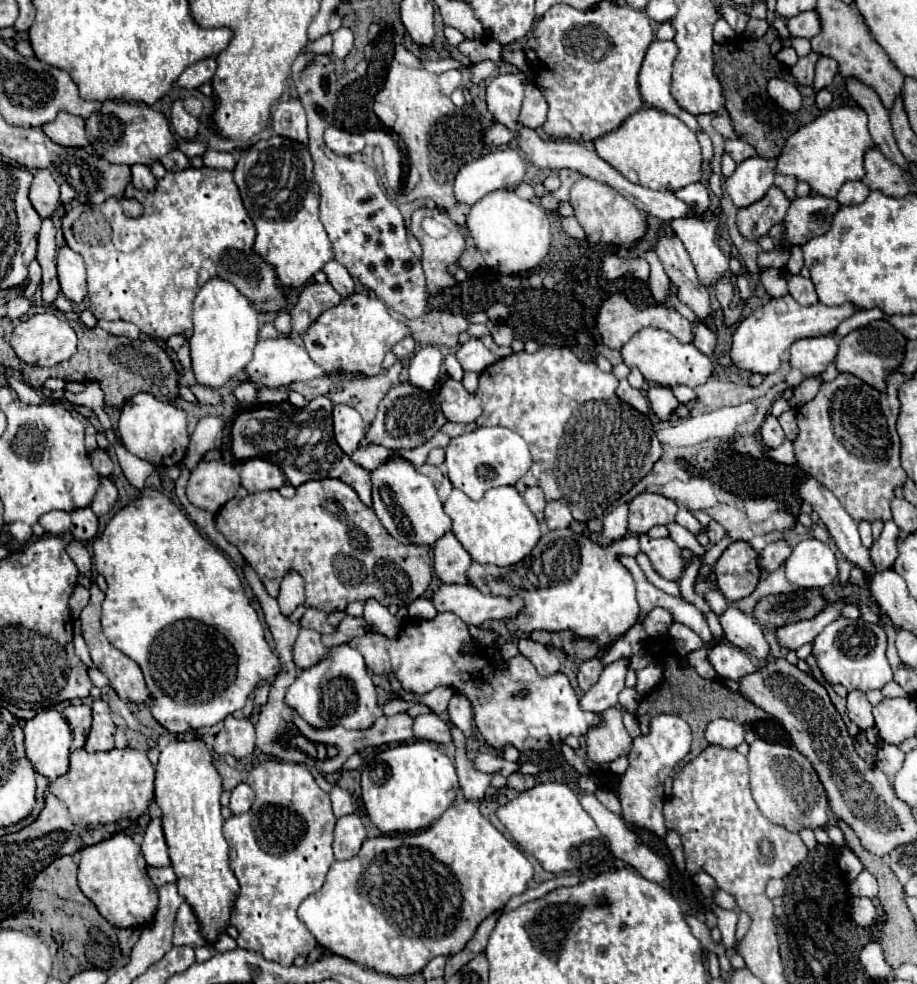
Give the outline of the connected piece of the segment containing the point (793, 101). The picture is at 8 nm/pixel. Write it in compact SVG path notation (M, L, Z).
M773 78L769 80L769 96L787 112L797 112L801 108L801 94L795 88L795 84L781 80L781 78Z

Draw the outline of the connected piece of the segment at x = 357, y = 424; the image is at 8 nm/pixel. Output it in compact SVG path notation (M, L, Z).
M337 404L333 408L333 428L337 444L349 456L359 448L361 440L367 434L367 424L363 422L361 414L345 404Z

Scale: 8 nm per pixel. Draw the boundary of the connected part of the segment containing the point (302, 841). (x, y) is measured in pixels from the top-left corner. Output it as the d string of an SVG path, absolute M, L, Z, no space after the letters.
M265 760L251 770L251 786L255 790L253 810L243 812L239 816L229 816L223 824L223 834L229 842L229 866L241 886L241 892L233 906L231 924L239 930L237 944L241 948L257 952L269 962L291 966L295 956L309 954L315 946L313 934L297 918L297 908L307 896L315 894L325 884L327 872L335 862L335 816L331 810L329 794L315 784L311 772L303 764Z

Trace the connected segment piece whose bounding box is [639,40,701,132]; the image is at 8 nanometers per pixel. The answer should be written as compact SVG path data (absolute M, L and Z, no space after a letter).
M655 40L643 60L641 74L639 74L639 86L641 96L645 102L653 108L659 108L667 114L677 116L681 122L685 122L693 132L701 132L699 122L681 110L671 96L671 68L673 60L677 56L677 44L673 40Z

